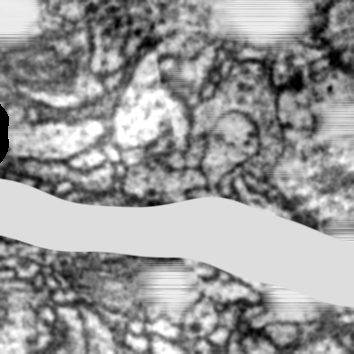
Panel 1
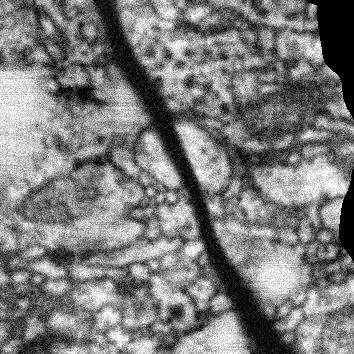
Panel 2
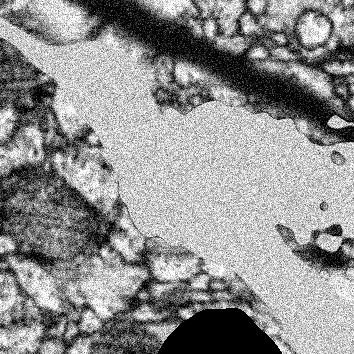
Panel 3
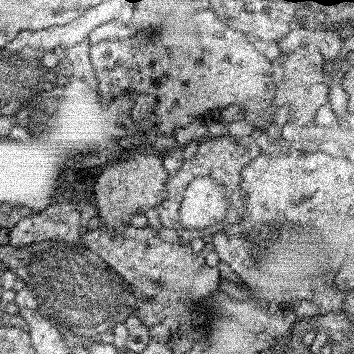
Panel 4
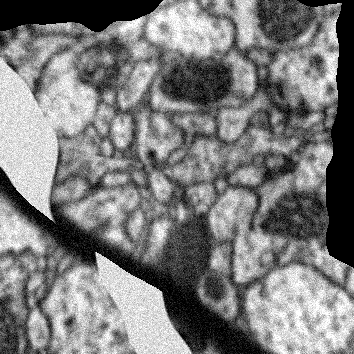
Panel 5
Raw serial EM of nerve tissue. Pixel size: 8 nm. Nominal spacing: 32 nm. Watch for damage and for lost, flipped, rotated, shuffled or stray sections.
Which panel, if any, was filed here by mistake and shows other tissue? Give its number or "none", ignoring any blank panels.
5

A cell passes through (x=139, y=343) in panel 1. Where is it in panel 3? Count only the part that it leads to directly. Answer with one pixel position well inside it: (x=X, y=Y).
(x=70, y=292)

